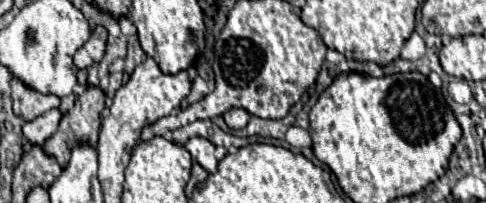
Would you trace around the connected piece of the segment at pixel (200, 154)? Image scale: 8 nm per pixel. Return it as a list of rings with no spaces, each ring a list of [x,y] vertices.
[[[191,138],[185,144],[185,148],[206,172],[214,174],[218,170],[218,160],[214,156],[214,144],[210,144],[206,138]]]

